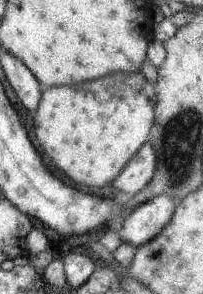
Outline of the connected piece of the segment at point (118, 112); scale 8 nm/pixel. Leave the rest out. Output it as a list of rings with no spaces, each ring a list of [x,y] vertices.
[[[140,72],[122,74],[120,82],[106,76],[96,82],[82,81],[74,88],[68,85],[43,88],[37,107],[31,113],[34,140],[56,170],[64,172],[75,184],[81,183],[88,188],[110,185],[132,155],[148,140],[154,122],[156,93],[155,83],[148,81]]]

